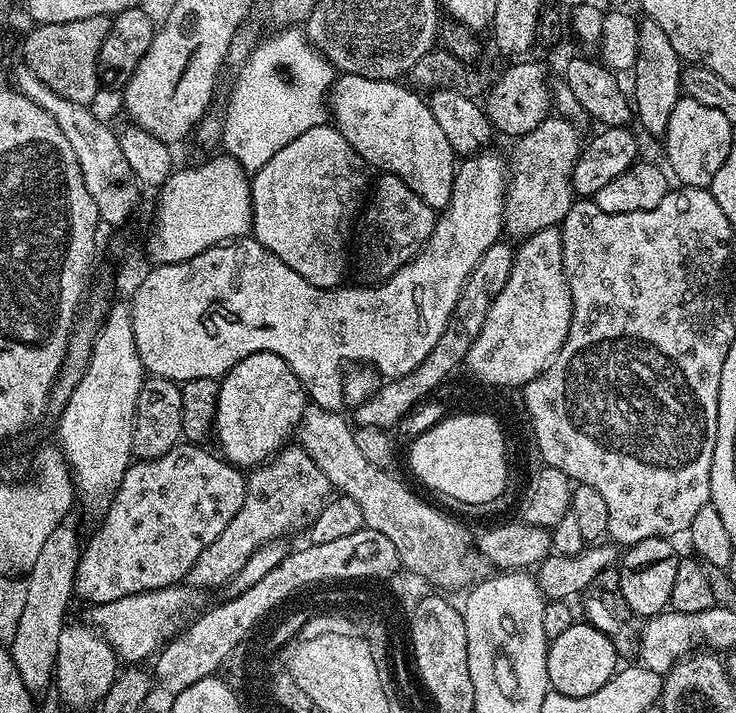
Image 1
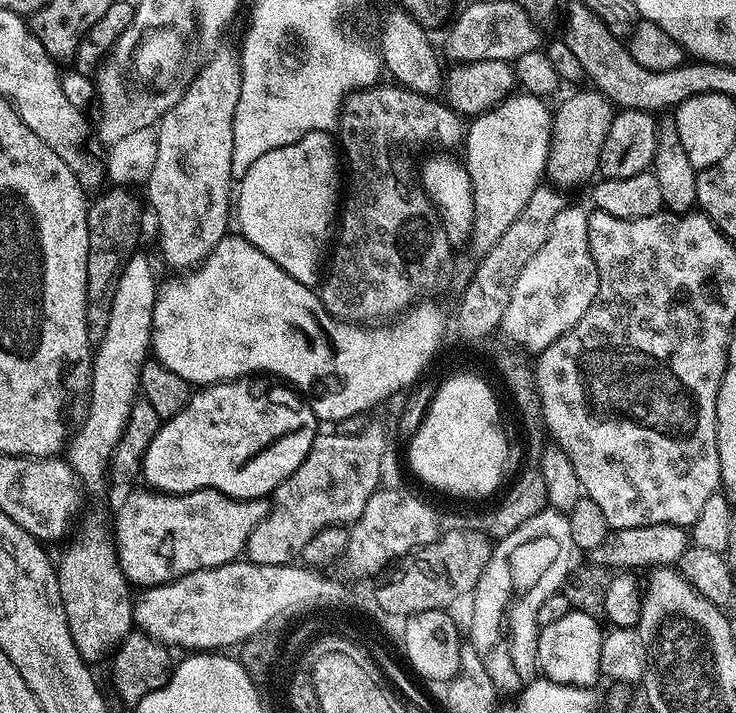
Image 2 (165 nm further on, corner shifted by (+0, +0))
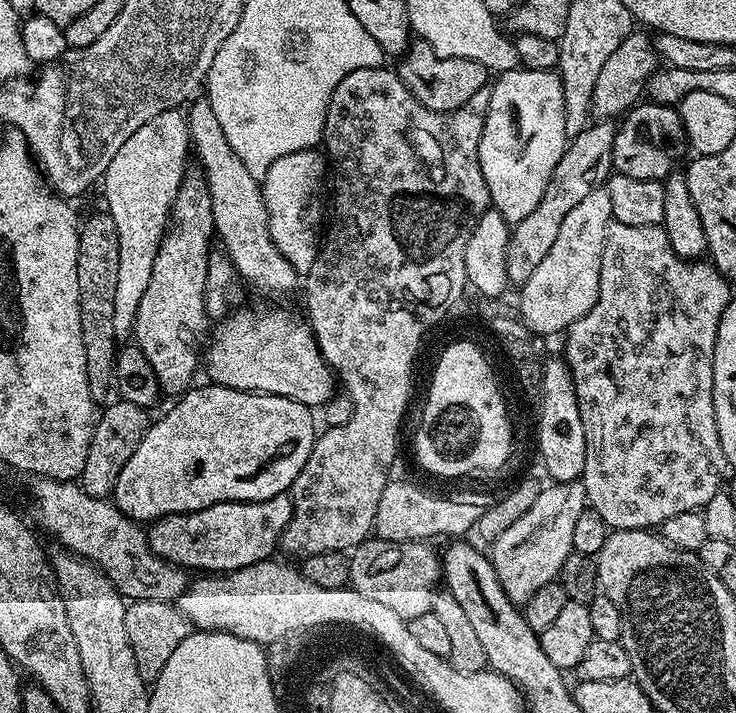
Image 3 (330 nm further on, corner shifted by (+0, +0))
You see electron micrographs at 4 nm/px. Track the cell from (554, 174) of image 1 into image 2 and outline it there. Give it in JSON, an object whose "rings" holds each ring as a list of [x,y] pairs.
{"rings":[[[589,91],[576,92],[566,97],[560,109],[555,109],[552,118],[552,140],[548,143],[546,176],[560,190],[576,188],[584,183],[587,185],[597,175],[600,166],[602,142],[606,138],[606,130],[610,130],[614,105],[603,93]]]}

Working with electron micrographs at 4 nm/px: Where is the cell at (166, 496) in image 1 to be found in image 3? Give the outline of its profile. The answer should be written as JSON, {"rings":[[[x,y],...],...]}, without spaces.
{"rings":[[[288,494],[269,500],[223,500],[221,504],[211,504],[197,512],[161,516],[147,529],[146,535],[153,554],[167,564],[177,564],[182,569],[196,571],[196,574],[227,574],[269,559],[277,551],[280,535],[286,530],[291,517],[292,498]]]}

